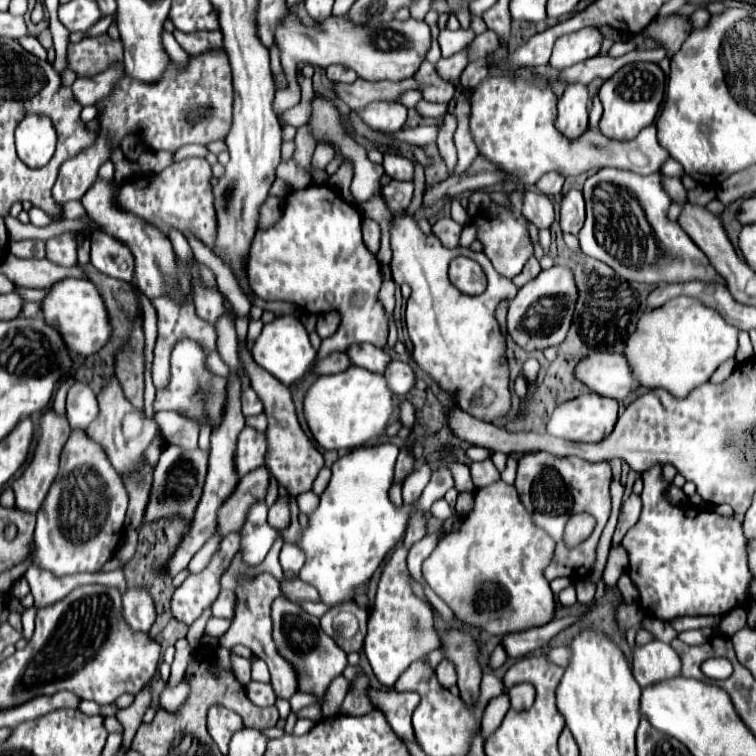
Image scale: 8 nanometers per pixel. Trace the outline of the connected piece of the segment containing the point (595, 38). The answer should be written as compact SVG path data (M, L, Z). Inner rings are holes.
M584 27L580 31L562 35L554 45L550 65L560 71L560 69L572 67L588 57L596 57L600 53L602 39L604 39L604 35L596 27Z

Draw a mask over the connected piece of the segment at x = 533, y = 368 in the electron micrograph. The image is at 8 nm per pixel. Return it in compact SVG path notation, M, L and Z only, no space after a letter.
M530 357L526 363L524 363L524 375L528 379L528 385L534 385L536 383L536 375L538 375L538 361L534 357Z

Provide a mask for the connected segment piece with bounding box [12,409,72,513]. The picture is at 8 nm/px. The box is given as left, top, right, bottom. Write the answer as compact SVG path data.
M48 409L42 413L40 417L40 437L38 437L38 443L36 443L36 451L34 451L34 457L30 461L30 465L24 469L24 473L12 483L12 489L14 489L14 495L16 495L16 507L22 509L22 511L30 511L30 513L36 513L58 473L58 463L60 463L60 453L62 453L62 447L70 435L70 425L68 425L68 417L66 415L58 415L54 409Z

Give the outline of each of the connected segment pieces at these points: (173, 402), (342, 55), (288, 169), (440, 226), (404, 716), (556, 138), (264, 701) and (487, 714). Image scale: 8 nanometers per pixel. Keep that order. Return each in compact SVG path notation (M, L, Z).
M190 339L178 341L174 351L172 351L172 379L170 379L170 385L168 385L168 389L156 393L154 411L170 409L170 411L182 413L184 417L194 419L198 423L200 423L202 415L208 415L212 419L212 423L218 425L218 421L222 417L222 411L224 411L224 403L226 403L228 379L216 377L210 371L206 371L204 361L206 361L206 355L202 353L198 343L194 343Z
M290 15L284 25L276 29L274 41L278 43L282 51L282 67L284 75L289 81L285 92L276 91L273 110L275 114L283 113L294 107L301 99L301 90L297 82L294 82L294 71L302 63L316 63L320 67L328 67L332 63L342 63L344 67L350 67L358 73L362 79L390 79L390 81L402 81L406 77L412 77L422 61L426 59L426 53L432 43L430 27L426 21L418 21L414 17L404 21L390 21L388 25L352 25L348 17L328 17L324 23L318 25L318 29L304 27L296 15Z
M290 159L288 163L280 163L278 167L276 167L276 171L274 171L274 177L276 179L284 179L286 183L290 183L290 185L294 185L296 189L304 189L306 185L308 185L308 177L306 177L306 173L304 173L304 169L300 169L298 165L294 165L294 161Z
M438 219L432 227L432 233L440 239L440 243L444 247L456 247L460 233L462 233L462 225L458 225L454 219Z
M366 689L366 697L370 699L370 705L384 713L388 723L392 725L394 733L402 741L416 743L414 731L412 731L412 711L420 703L418 693L398 693L394 689Z
M488 77L472 91L470 131L478 151L496 163L502 171L520 179L520 187L534 185L544 173L556 169L570 175L580 175L592 167L618 167L640 175L656 173L670 157L656 139L656 127L648 125L632 141L618 143L606 139L600 131L586 131L582 137L568 141L554 127L556 95L552 87L540 89L538 85L520 81L516 77Z
M250 681L250 683L246 685L246 693L248 693L250 701L252 701L254 705L260 705L260 707L274 705L274 701L276 701L276 693L272 691L272 685L270 685L270 683Z
M502 694L488 703L488 707L484 711L484 717L482 717L484 739L488 739L488 735L492 735L492 731L496 731L496 727L502 723L508 709L510 709L510 701L506 694Z

